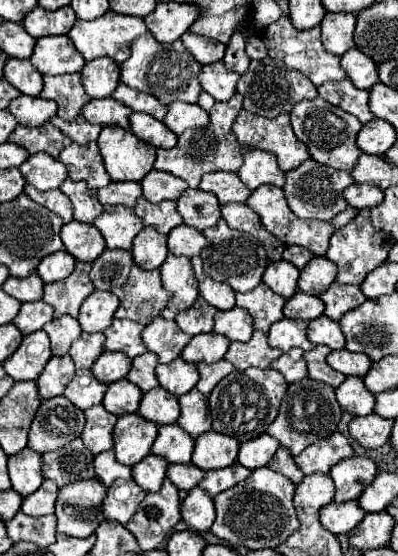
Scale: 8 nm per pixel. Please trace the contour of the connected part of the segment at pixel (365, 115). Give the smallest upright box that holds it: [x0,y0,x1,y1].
[319,78,375,124]

